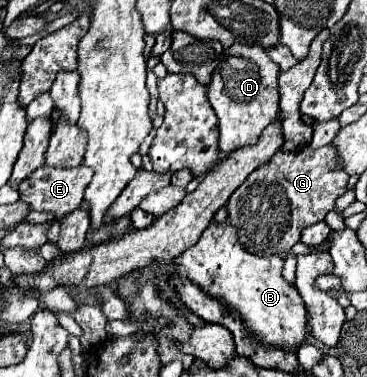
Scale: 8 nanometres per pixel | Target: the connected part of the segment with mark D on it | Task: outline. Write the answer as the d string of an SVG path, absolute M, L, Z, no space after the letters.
M234 43L224 47L222 59L208 83L208 99L220 119L220 151L232 153L242 145L254 145L262 129L276 121L278 107L278 73L280 67L266 55L262 45Z

